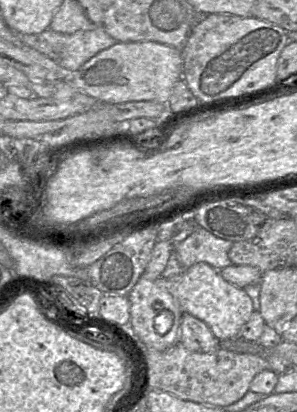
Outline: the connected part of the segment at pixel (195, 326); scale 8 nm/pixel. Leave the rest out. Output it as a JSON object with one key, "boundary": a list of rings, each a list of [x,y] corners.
{"boundary":[[[188,313],[181,316],[180,343],[192,352],[213,353],[220,349],[220,341],[209,327]]]}

